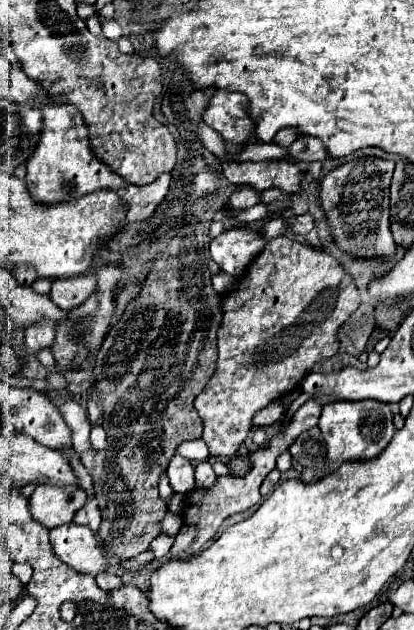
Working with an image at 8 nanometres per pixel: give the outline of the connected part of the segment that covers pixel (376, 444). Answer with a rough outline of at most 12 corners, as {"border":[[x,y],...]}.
{"border":[[381,401],[323,405],[319,429],[327,467],[323,479],[345,461],[379,457],[395,433]]}

